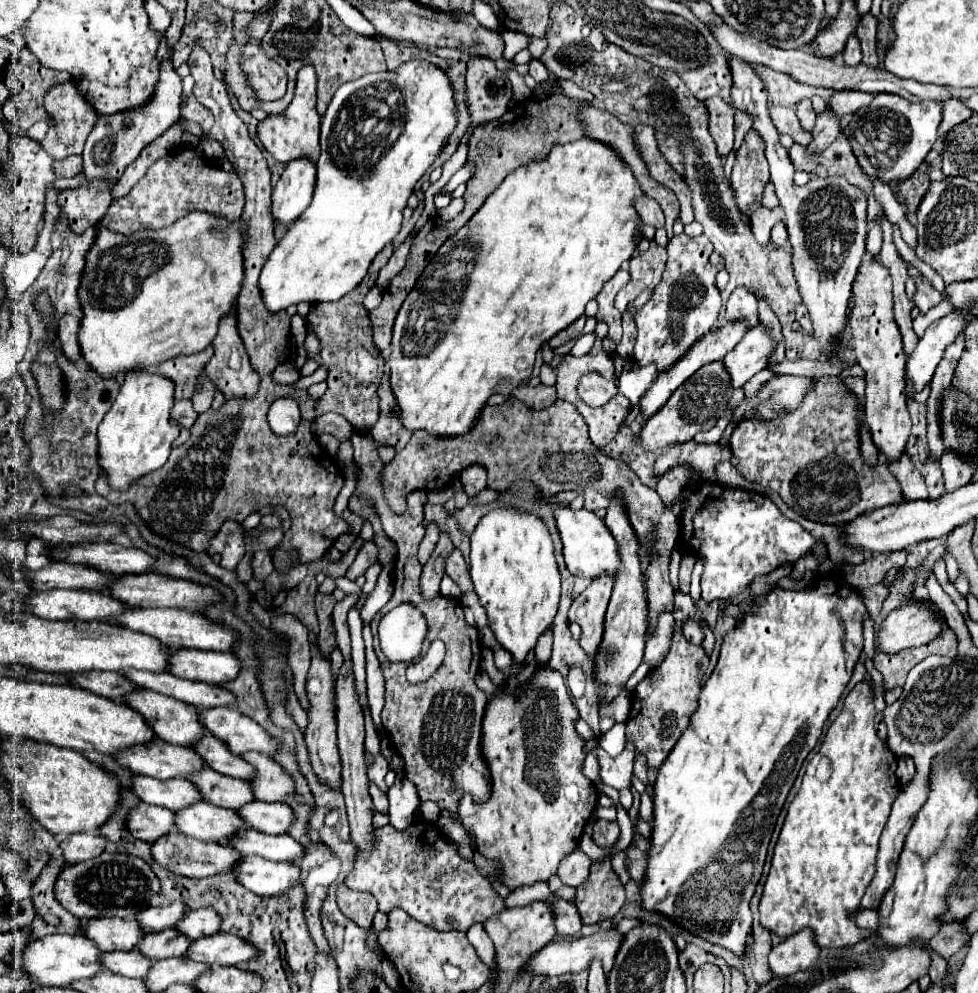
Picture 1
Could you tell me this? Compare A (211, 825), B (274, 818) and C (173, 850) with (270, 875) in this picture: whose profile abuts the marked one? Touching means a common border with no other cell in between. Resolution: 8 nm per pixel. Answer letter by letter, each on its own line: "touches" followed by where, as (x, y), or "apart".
A: apart
B: apart
C: touches (236, 865)

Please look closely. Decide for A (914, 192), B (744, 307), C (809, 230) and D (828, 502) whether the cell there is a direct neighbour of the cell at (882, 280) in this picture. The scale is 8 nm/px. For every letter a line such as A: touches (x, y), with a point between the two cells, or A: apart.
A: apart
B: apart
C: touches (850, 297)
D: touches (862, 410)

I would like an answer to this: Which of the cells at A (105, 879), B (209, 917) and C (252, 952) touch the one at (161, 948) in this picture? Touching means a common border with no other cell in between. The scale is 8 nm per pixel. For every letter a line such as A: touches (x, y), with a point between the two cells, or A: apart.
A: apart
B: touches (183, 935)
C: touches (188, 948)

